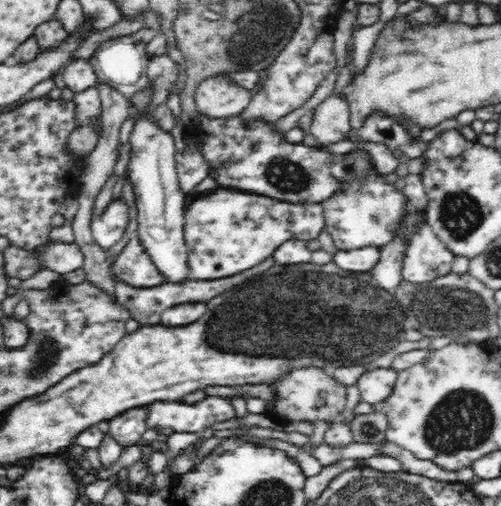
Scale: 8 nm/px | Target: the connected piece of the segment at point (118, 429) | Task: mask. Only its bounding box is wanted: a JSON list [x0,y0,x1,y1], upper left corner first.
[109,407,147,448]

